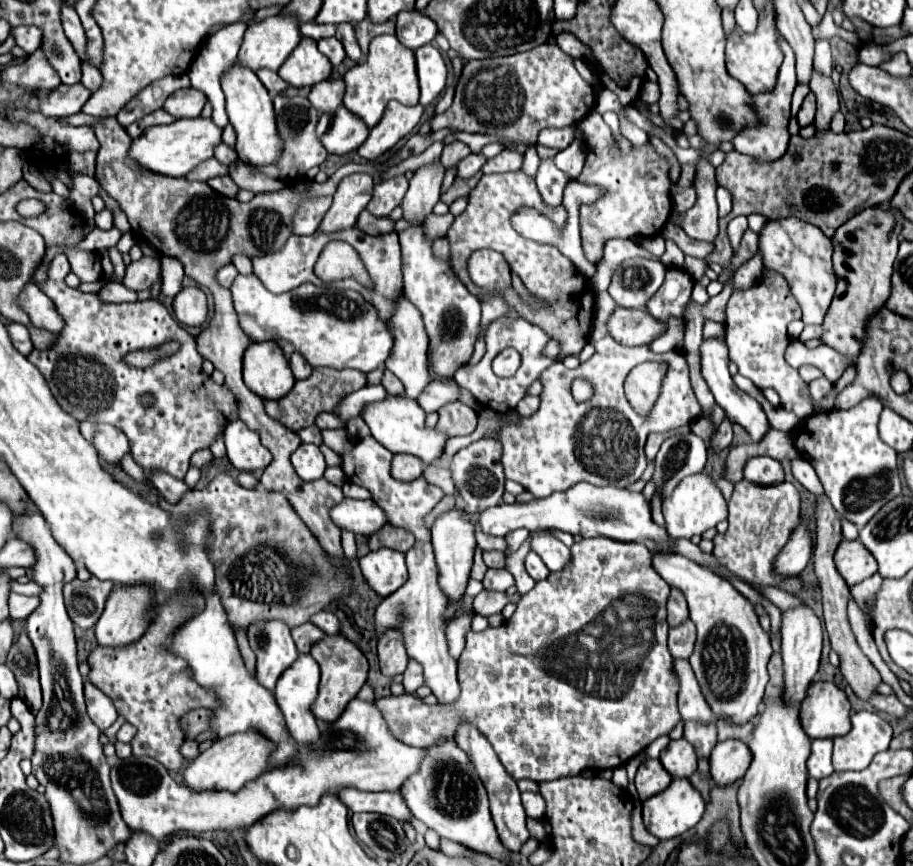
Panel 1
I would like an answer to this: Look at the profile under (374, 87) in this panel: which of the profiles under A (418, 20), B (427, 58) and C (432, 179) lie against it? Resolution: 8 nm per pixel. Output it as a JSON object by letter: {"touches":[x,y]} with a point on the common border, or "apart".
{"A":{"touches":[402,43]},"B":{"touches":[417,76]},"C":"apart"}

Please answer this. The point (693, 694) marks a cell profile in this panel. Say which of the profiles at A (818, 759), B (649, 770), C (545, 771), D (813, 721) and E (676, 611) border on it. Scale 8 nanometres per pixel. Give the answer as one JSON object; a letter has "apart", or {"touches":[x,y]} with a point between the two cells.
{"A":"apart","B":"apart","C":{"touches":[677,690]},"D":"apart","E":"apart"}

